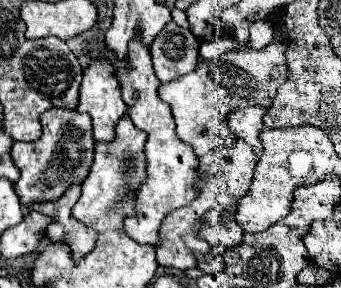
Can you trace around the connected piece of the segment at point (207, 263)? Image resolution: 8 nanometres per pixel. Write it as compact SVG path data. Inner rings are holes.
M207 254L207 256L199 256L197 258L197 266L205 272L219 272L223 268L223 260L219 256L213 256L213 254Z

